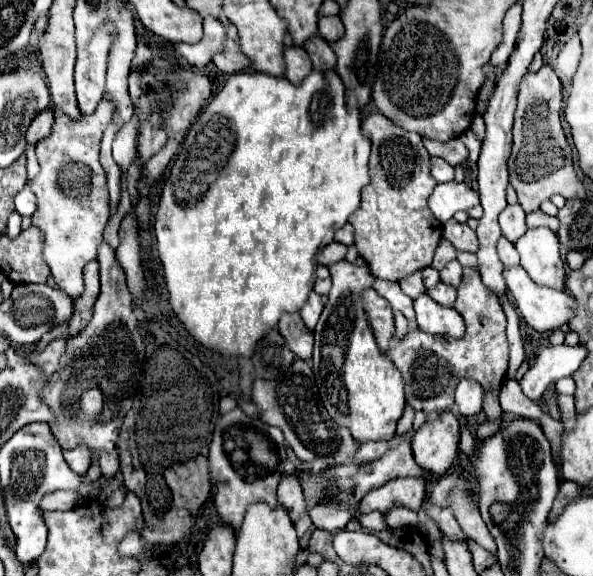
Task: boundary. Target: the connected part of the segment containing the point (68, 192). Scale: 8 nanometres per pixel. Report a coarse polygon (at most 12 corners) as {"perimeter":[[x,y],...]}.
{"perimeter":[[112,108],[56,112],[36,144],[32,226],[72,300],[110,218]]}

